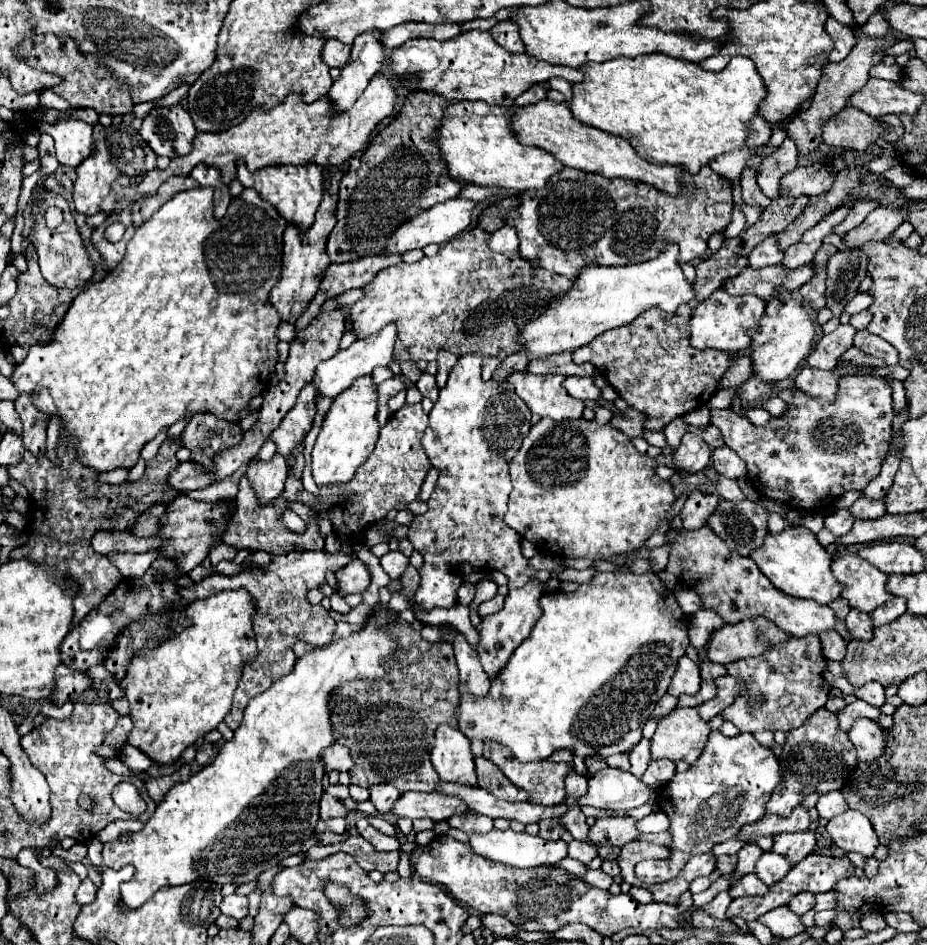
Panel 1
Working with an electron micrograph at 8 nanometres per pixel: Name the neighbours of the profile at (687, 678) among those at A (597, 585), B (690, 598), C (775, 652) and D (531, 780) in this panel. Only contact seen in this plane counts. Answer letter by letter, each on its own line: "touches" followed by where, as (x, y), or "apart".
A: touches (674, 672)
B: apart
C: apart
D: apart

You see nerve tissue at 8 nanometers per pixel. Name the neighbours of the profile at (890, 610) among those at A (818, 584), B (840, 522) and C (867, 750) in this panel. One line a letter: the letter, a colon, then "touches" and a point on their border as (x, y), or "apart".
A: apart
B: apart
C: apart

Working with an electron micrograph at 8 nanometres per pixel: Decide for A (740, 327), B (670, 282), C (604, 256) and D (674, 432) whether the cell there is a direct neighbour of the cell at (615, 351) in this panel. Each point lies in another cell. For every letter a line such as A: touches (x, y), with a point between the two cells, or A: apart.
A: touches (698, 348)
B: touches (633, 320)
C: apart
D: touches (672, 420)

